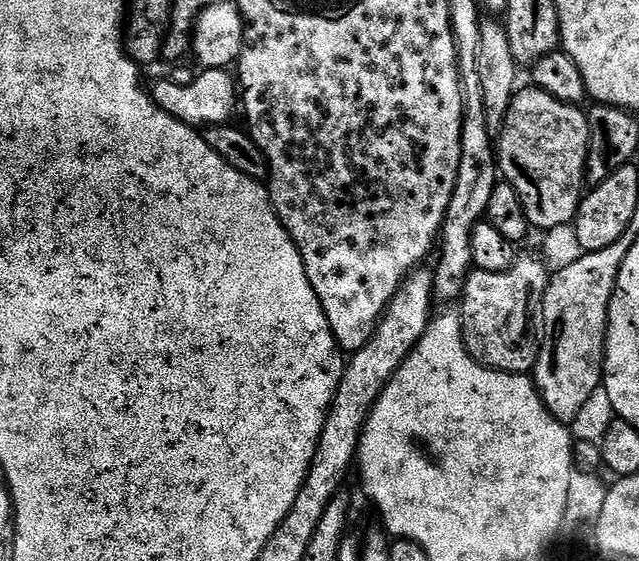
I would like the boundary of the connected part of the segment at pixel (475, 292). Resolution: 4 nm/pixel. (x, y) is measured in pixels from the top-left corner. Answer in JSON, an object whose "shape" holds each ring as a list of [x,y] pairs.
{"shape":[[[530,254],[524,255],[523,258],[521,258],[521,256],[515,257],[513,263],[502,271],[475,269],[473,273],[471,273],[466,282],[465,293],[460,299],[460,306],[462,306],[460,307],[460,313],[463,317],[462,335],[466,337],[466,347],[470,355],[472,355],[478,363],[488,366],[492,370],[505,370],[507,374],[529,375],[531,371],[533,371],[534,366],[538,362],[538,357],[542,351],[542,343],[544,341],[544,327],[546,325],[546,321],[544,320],[544,296],[546,295],[546,286],[550,283],[551,277],[552,274],[550,270],[547,269],[543,259],[538,256],[533,258]]]}

